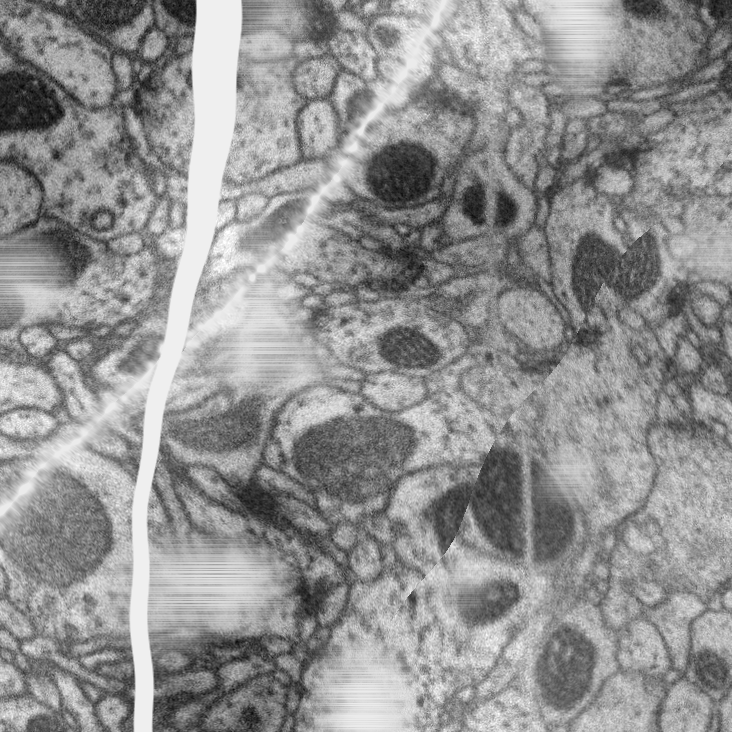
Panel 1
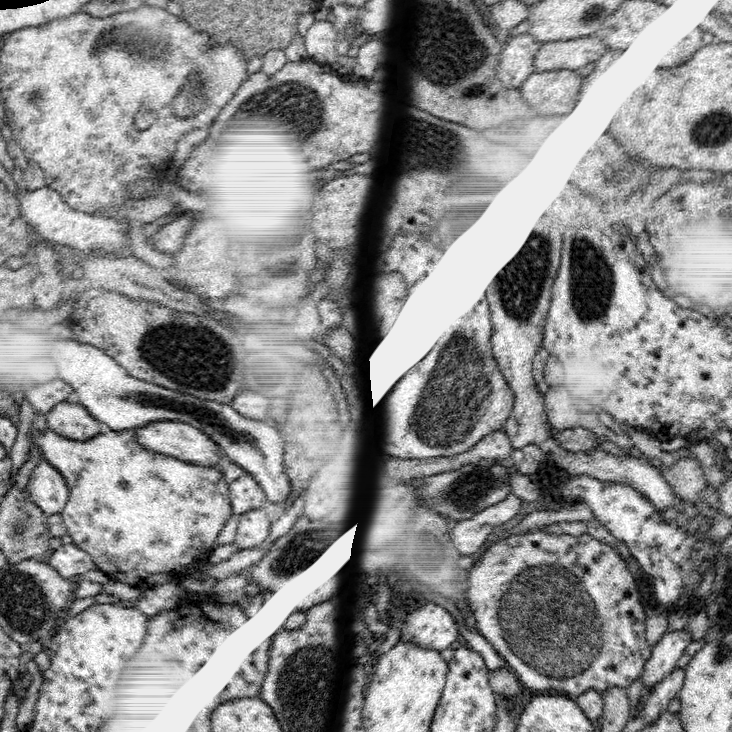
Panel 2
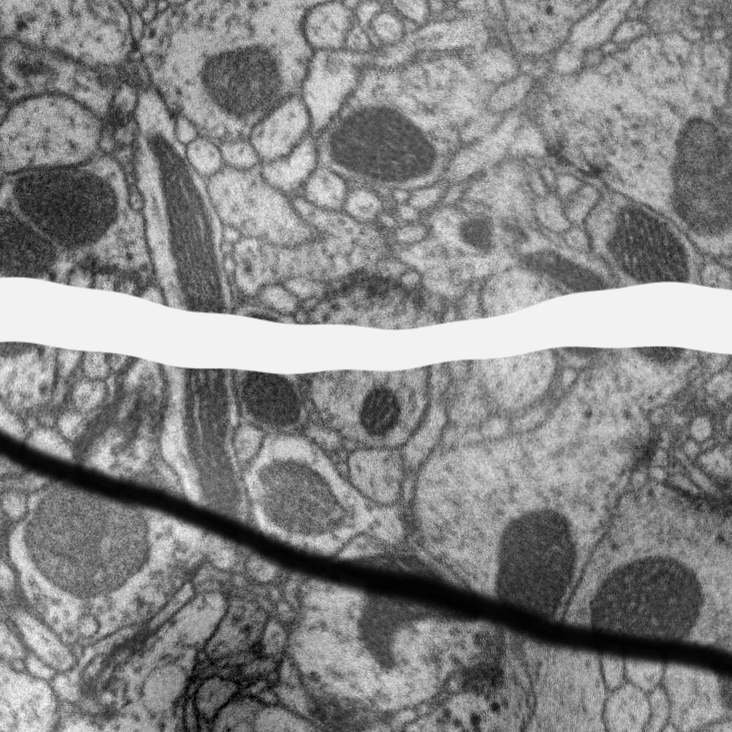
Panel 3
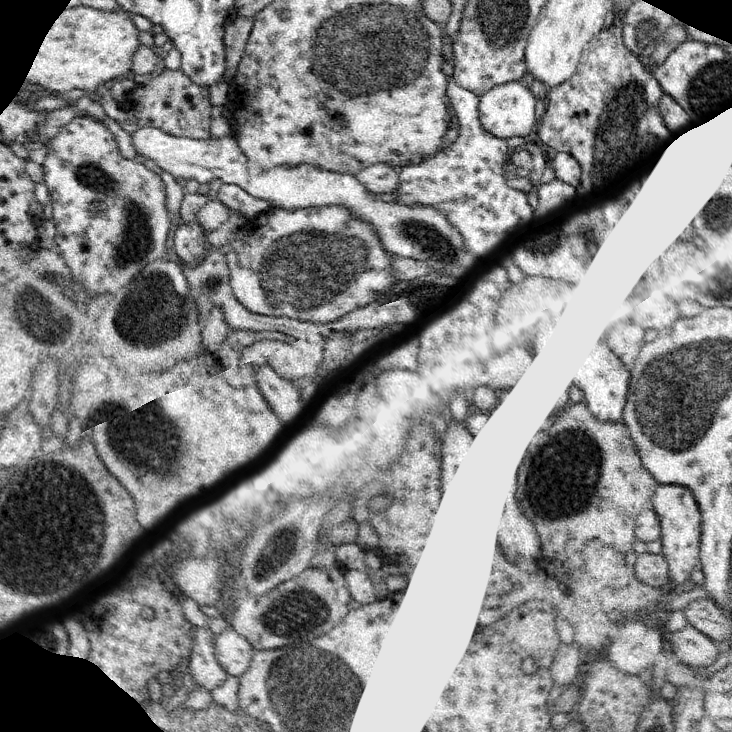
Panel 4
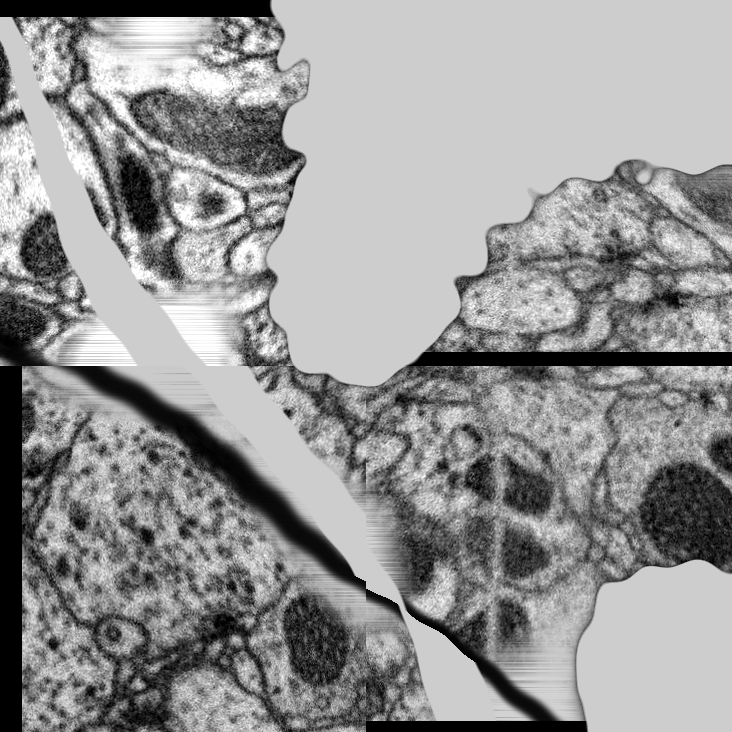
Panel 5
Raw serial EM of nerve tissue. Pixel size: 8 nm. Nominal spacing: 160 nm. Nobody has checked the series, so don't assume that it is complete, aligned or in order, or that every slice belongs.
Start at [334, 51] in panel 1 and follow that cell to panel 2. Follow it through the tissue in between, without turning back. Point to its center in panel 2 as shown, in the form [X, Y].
[44, 398]

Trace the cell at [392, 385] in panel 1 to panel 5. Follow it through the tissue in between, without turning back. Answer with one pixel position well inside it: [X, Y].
[366, 462]

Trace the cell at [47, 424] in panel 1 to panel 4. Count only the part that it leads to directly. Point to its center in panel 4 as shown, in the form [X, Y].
[510, 109]

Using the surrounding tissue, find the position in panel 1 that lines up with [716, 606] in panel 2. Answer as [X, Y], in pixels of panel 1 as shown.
[94, 723]

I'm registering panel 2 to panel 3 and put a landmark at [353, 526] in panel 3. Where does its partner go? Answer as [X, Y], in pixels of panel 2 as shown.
[476, 356]

